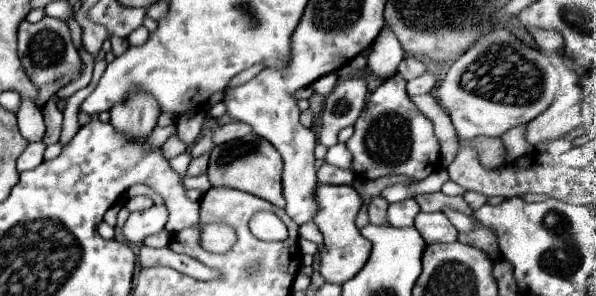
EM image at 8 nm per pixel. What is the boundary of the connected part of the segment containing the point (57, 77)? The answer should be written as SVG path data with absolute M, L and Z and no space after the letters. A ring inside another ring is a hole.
M44 16L40 22L30 24L22 22L18 28L18 56L22 60L24 70L28 72L30 80L38 84L40 94L38 94L38 104L44 106L62 86L66 86L70 80L80 76L82 62L78 56L78 50L72 44L70 38L70 28L64 20Z

